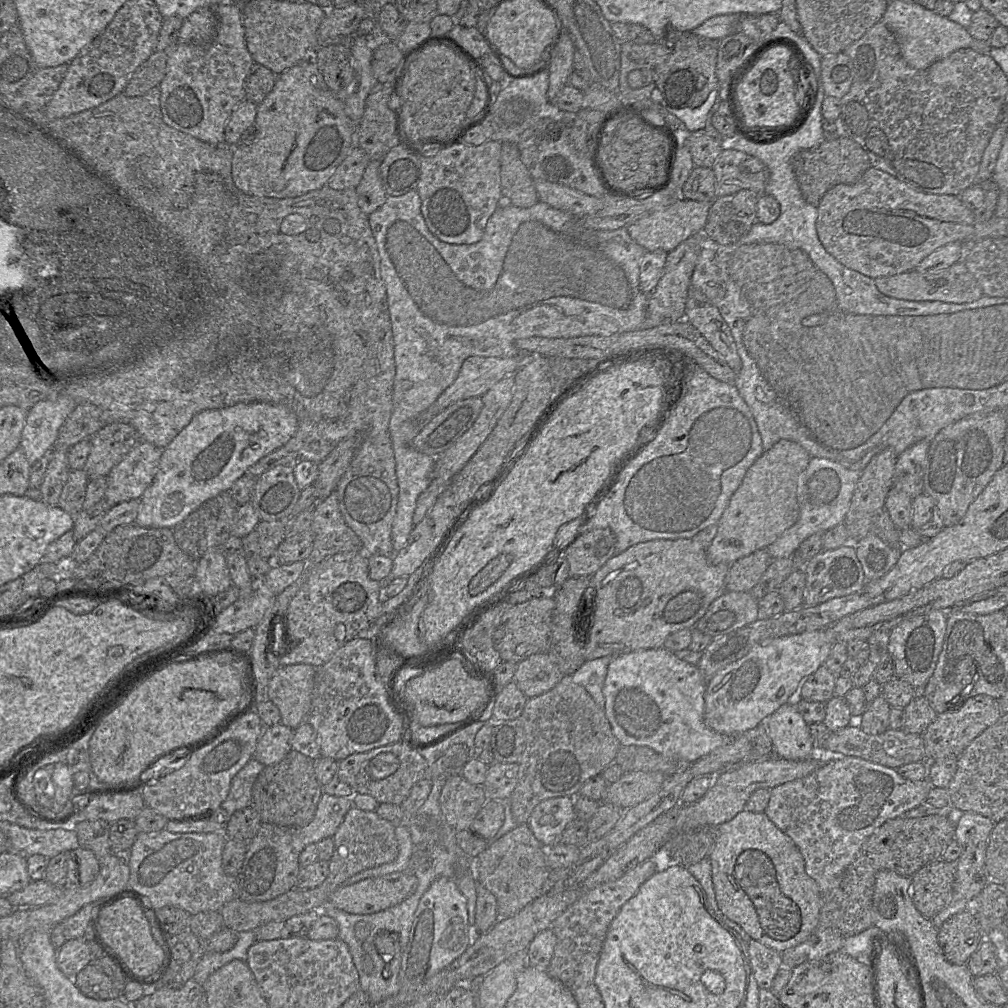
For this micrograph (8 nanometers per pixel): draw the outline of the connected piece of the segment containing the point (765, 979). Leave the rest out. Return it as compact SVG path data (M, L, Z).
M752 939L748 954L754 978L760 989L771 989L774 977L782 966L781 953Z

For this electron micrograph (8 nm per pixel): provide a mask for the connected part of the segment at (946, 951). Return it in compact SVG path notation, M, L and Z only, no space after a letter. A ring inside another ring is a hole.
M973 908L948 918L937 930L937 940L947 961L956 965L967 964L984 940Z

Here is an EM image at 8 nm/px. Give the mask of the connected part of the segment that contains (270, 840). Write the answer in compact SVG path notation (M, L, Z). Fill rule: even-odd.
M321 795L312 821L303 827L283 827L271 823L261 823L252 840L247 843L244 863L237 874L237 898L247 902L272 900L296 887L300 871L299 856L309 844L334 836L352 807L351 798Z

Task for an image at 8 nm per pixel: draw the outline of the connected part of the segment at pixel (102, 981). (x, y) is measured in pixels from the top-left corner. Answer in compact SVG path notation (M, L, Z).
M96 964L85 966L73 980L85 996L96 1000L120 998L126 986L126 983L111 979Z

